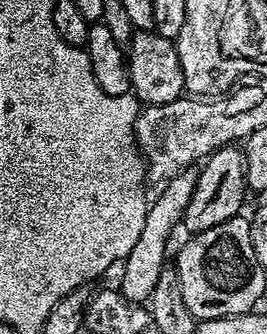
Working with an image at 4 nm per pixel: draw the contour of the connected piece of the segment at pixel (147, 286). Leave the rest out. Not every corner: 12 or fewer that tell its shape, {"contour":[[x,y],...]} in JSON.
{"contour":[[183,169],[149,204],[118,292],[147,302],[194,195]]}

